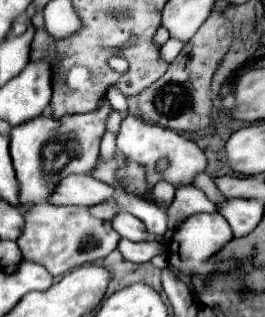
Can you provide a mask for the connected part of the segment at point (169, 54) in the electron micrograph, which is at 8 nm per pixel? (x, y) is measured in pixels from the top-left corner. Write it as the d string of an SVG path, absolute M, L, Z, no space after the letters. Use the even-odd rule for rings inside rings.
M169 38L168 41L160 49L161 59L170 64L176 59L183 47L183 42L180 42L174 38Z

